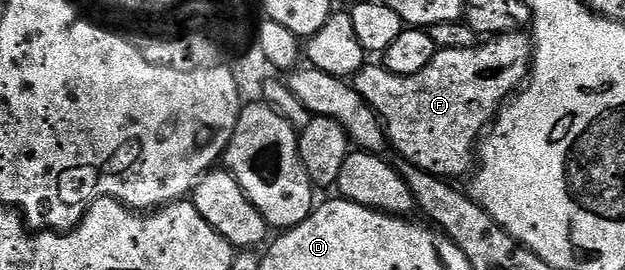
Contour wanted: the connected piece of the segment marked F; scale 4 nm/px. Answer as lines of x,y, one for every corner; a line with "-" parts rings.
523,32
497,34
480,41
473,48
439,50
433,60
429,60
429,64
421,68
421,72
408,78
397,78
394,74
388,74
386,66
382,64
367,64
355,75
353,85
379,115
390,145
393,150
395,146
396,152
404,158
404,163
439,178
459,180
455,178
472,173
477,162
477,143
481,135
494,123
501,107
512,97
521,80
528,77
533,61
533,42
525,35
527,34

